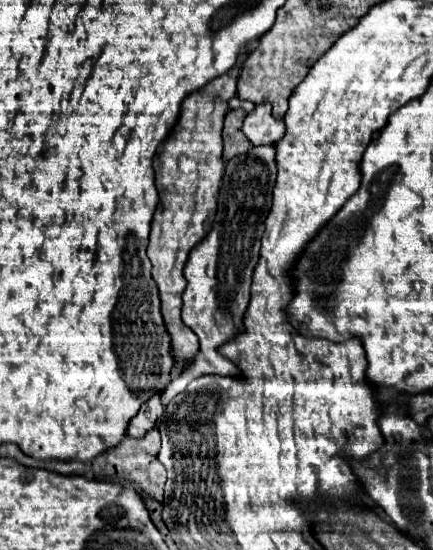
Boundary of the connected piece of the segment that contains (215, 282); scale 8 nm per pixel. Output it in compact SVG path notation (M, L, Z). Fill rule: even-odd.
M251 147L247 153L233 157L225 165L213 227L207 237L191 249L185 263L187 289L183 293L183 323L193 329L193 333L199 337L201 347L193 363L185 367L181 375L173 379L164 390L161 401L165 405L199 375L237 373L235 365L221 353L217 353L217 347L243 329L241 317L249 305L251 275L259 259L259 241L265 229L265 217L271 207L275 177L275 147Z

